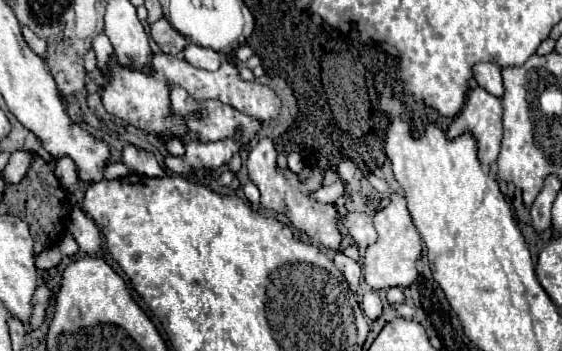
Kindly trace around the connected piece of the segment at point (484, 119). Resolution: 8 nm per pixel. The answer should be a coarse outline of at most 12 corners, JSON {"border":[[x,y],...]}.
{"border":[[469,90],[447,138],[471,134],[487,168],[501,150],[501,100]]}

